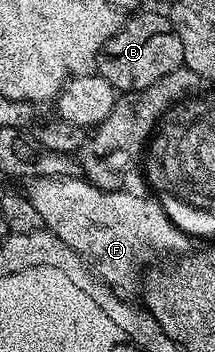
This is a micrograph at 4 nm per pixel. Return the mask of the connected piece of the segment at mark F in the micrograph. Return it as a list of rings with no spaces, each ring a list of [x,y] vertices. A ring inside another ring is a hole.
[[[41,176],[26,188],[27,199],[43,219],[42,227],[61,238],[116,294],[140,291],[141,277],[154,252],[183,252],[187,248],[186,234],[167,217],[168,209],[150,195],[99,188],[79,176]]]

